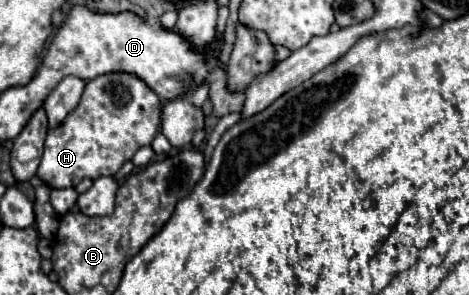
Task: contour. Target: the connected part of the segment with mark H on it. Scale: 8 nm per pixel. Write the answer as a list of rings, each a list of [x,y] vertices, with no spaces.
[[[108,72],[90,80],[82,98],[60,126],[48,128],[36,176],[50,188],[74,188],[82,178],[96,180],[116,174],[138,148],[150,146],[160,124],[160,98],[138,76]]]

